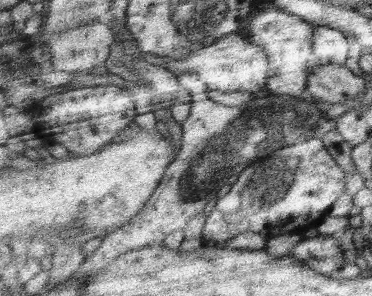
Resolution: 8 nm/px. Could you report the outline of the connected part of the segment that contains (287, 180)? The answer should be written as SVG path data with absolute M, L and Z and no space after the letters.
M311 138L305 140L304 142L299 142L297 144L293 144L287 146L286 148L281 148L278 152L275 152L271 157L267 157L267 159L259 160L254 164L251 164L247 170L243 170L241 175L239 175L239 179L234 183L230 192L218 200L216 207L214 208L211 215L208 217L208 223L204 228L204 237L206 241L216 240L216 241L227 241L228 239L233 239L237 237L239 234L245 232L257 232L260 234L265 234L270 238L281 237L287 234L297 234L303 233L305 230L309 228L317 228L321 223L323 223L324 219L327 215L329 215L332 207L339 201L340 197L347 192L347 172L343 169L343 166L338 164L338 161L334 158L334 154L330 152L326 148L324 138Z

